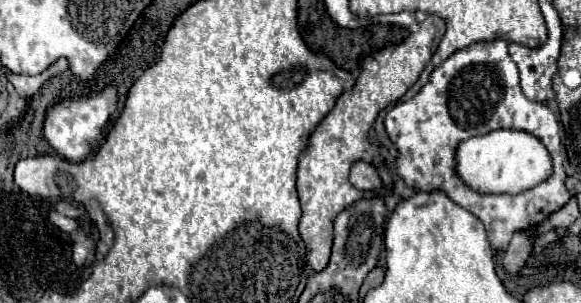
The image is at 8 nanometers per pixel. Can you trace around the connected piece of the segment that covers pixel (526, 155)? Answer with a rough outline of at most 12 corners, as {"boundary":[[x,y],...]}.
{"boundary":[[499,129],[457,147],[479,193],[521,193],[551,175],[537,137]]}

